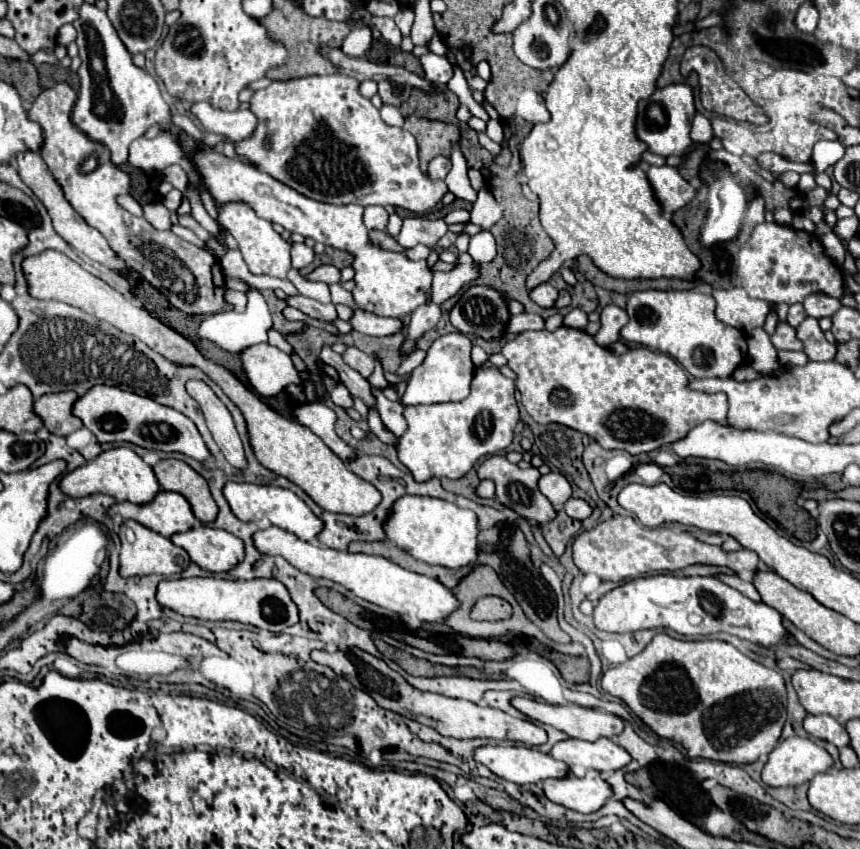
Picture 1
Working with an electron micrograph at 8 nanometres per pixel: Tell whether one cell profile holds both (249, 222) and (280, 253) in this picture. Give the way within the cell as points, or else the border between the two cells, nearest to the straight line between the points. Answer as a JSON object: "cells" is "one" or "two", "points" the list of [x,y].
{"cells":"one","points":[[262,241]]}

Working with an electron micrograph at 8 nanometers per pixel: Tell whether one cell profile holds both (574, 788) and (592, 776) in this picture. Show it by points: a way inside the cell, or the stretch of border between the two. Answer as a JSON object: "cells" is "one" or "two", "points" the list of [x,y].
{"cells":"one","points":[[588,780]]}

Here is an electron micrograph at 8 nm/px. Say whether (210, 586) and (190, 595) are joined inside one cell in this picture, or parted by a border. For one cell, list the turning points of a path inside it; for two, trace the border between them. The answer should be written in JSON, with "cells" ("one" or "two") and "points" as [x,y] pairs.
{"cells":"one","points":[[200,592]]}

